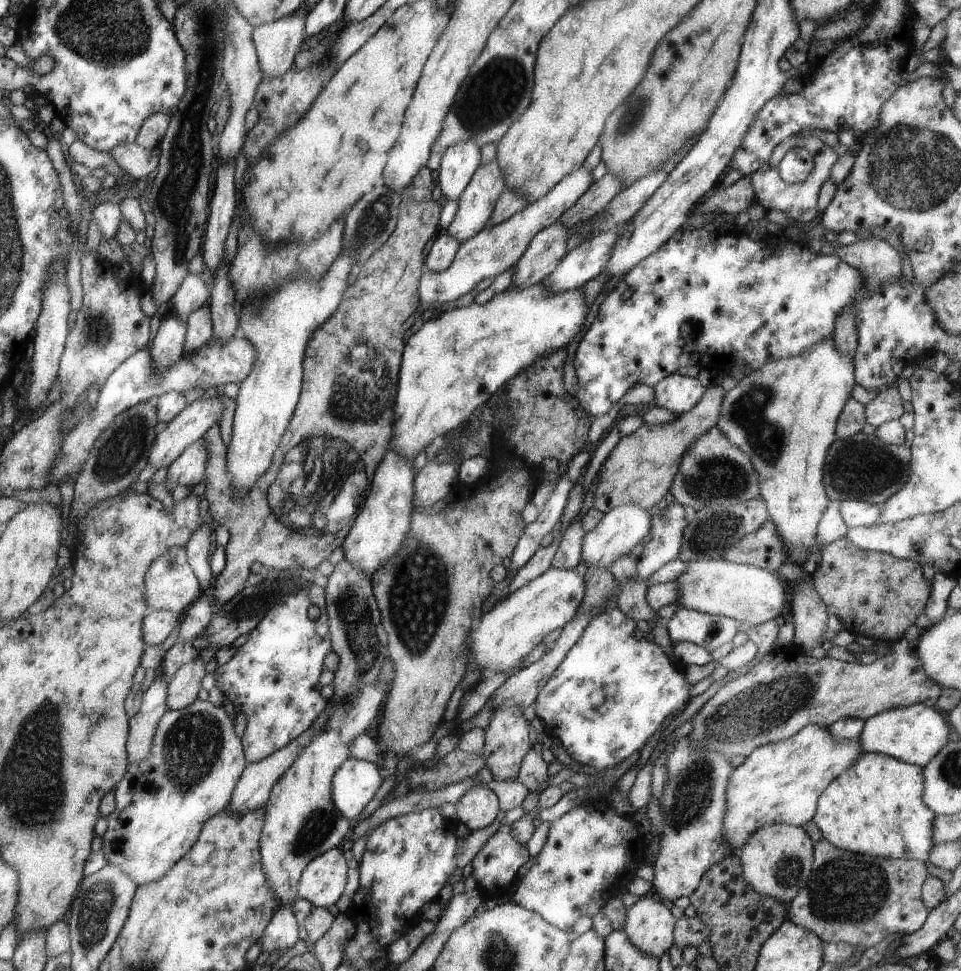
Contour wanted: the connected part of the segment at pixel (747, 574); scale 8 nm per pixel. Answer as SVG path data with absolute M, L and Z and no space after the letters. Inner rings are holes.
M725 559L691 561L687 565L688 570L676 580L681 587L678 605L682 607L757 626L775 619L786 604L786 586L773 571Z

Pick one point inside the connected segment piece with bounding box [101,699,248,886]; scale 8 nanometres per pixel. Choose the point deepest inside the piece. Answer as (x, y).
(197, 759)

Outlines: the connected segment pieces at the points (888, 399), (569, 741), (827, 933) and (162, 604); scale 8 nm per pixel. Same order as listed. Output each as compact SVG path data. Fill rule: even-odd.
M890 386L880 389L880 393L865 406L865 423L878 427L904 414L899 388Z
M608 609L598 616L596 616L586 626L585 633L582 634L580 641L569 651L569 655L565 658L565 661L561 663L561 667L556 670L555 674L547 680L546 684L540 688L540 694L535 702L536 717L539 720L543 720L545 723L545 731L550 737L556 737L562 742L562 747L566 748L566 752L575 761L581 764L587 764L596 769L608 769L629 758L632 754L638 753L640 748L644 747L646 740L650 736L654 736L662 726L664 722L672 717L677 717L680 712L686 708L688 704L688 698L690 698L690 690L692 690L692 684L686 680L686 676L676 670L674 662L666 656L666 652L660 652L660 646L655 642L648 642L645 635L640 635L636 628L636 622L628 619L619 609Z
M822 838L814 846L812 876L788 904L788 920L813 931L825 944L847 943L864 950L876 947L890 935L910 935L923 928L930 909L921 898L921 889L929 876L928 868L922 862L860 855L841 850Z
M175 547L167 554L153 562L147 580L146 600L150 609L161 609L176 613L184 612L184 608L193 605L202 594L202 586L198 574L190 567L182 547Z

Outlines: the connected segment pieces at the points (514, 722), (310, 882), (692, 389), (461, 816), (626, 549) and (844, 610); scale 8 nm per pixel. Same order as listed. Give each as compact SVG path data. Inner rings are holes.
M517 705L502 707L494 711L491 717L490 724L485 729L486 743L483 751L485 766L488 766L495 781L516 781L526 754L532 748L530 736L528 736L530 734L528 722L522 714L522 708Z
M342 847L328 850L309 863L302 874L297 898L308 900L314 907L334 910L338 898L344 894L348 882L346 878L348 878L348 864L342 856Z
M673 373L654 387L654 403L676 415L689 413L704 398L704 386L696 377Z
M484 785L474 786L456 804L456 822L464 824L471 832L484 829L500 814L496 794Z
M630 502L604 515L598 522L598 526L584 536L581 556L586 565L595 565L609 570L619 557L631 554L632 550L647 540L653 525L653 512Z
M846 537L824 545L820 556L820 566L812 575L816 593L826 604L827 612L838 617L843 629L861 641L888 644L900 641L930 601L932 582L924 578L918 562L863 550L850 544Z

